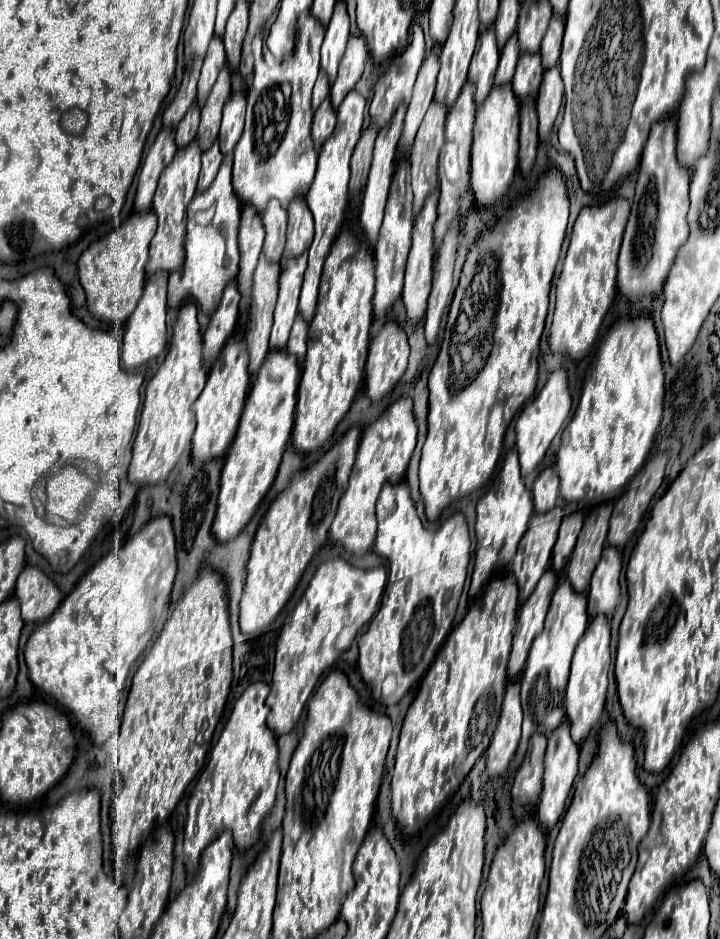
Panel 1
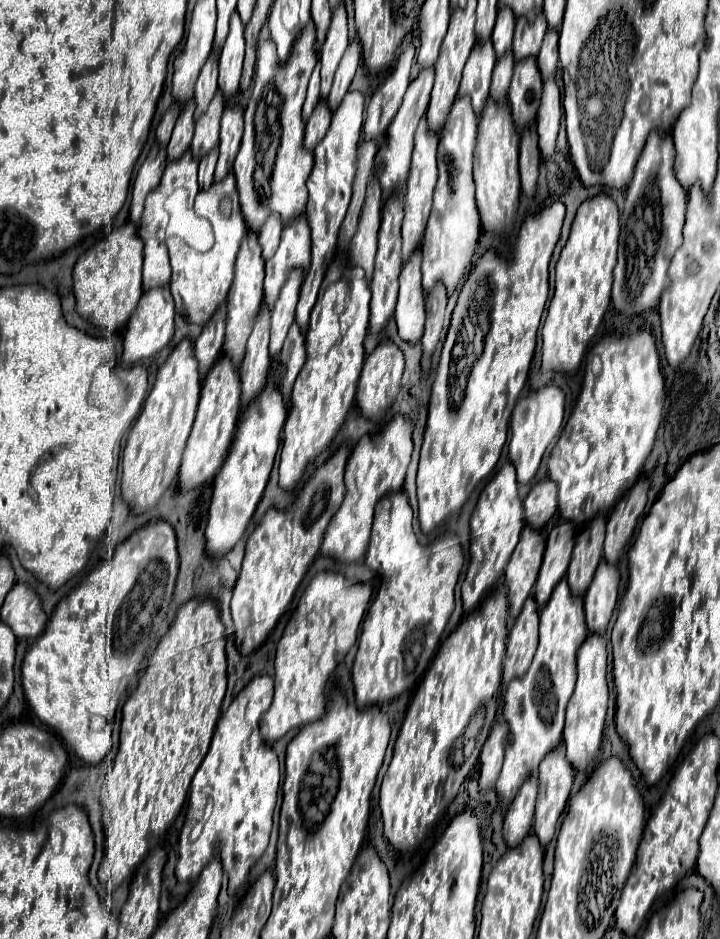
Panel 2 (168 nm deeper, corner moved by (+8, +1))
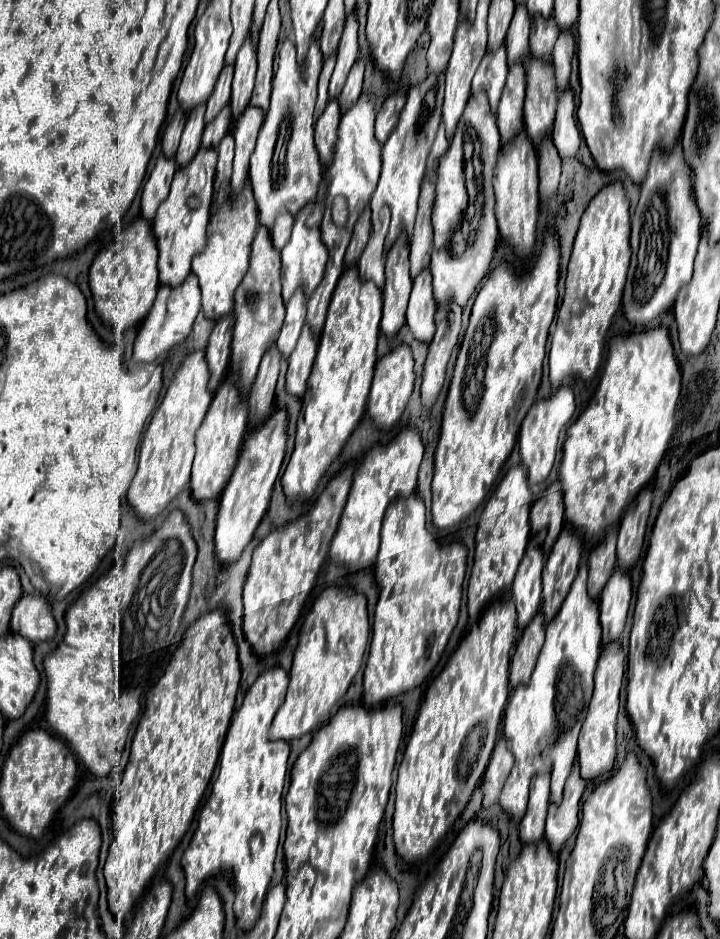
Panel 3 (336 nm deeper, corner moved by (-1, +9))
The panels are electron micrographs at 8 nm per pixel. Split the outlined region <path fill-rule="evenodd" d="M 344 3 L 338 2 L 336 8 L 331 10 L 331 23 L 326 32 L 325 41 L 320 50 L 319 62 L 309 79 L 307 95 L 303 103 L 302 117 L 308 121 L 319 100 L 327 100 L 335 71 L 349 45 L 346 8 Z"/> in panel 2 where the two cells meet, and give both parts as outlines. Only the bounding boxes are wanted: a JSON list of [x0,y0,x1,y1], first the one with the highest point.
[[318,2,349,100],[302,66,321,122]]

